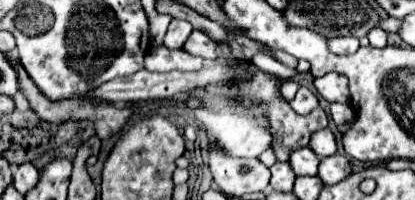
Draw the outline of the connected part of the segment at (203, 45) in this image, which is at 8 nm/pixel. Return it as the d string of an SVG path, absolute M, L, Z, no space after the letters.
M194 30L191 33L190 37L188 37L188 43L184 45L184 49L191 55L200 56L204 59L216 59L216 55L218 55L218 44L211 41L200 30Z

